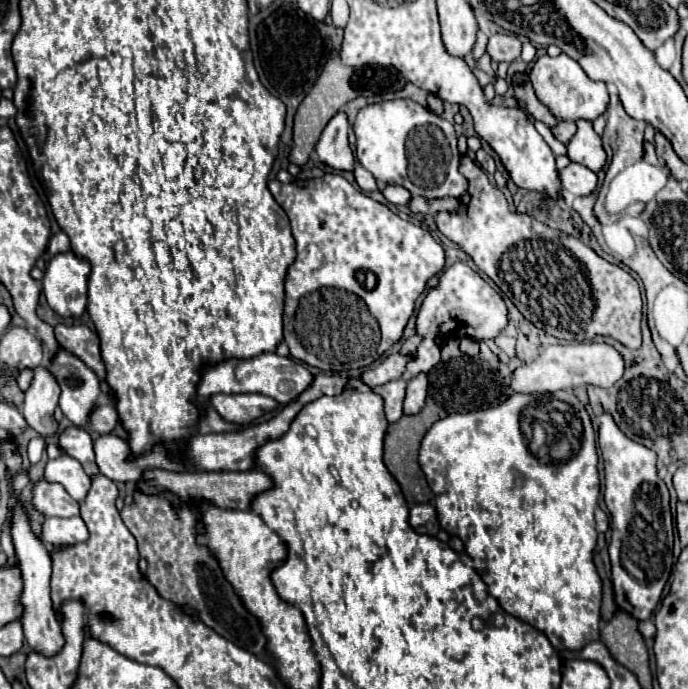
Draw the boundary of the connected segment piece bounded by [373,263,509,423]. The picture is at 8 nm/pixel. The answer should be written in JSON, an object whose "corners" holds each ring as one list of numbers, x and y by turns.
{"corners":[[453,263,447,271,443,271,439,277,439,283,429,289,429,293,423,299,421,309,417,313,415,333,421,335,423,339,421,339,419,347,415,349,413,359,409,359,409,363,399,379,393,379,385,385,373,388,373,391,377,391,385,399,387,421,393,423,403,415,403,401,405,401,407,383,415,375,429,371,431,367,437,365,437,361,441,359,441,341,443,339,449,339,449,337,471,337,475,341,497,339,501,335,501,331,507,327,507,323,509,323,509,317,507,317,505,301,499,297,499,293,495,293,481,279,481,275,477,271,473,271,465,263]]}

